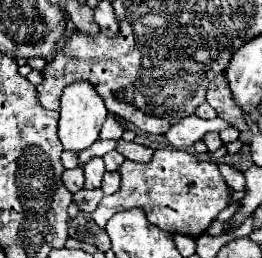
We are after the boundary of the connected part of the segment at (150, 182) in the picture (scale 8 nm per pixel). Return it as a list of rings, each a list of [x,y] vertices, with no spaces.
[[[172,147],[156,149],[150,163],[136,163],[126,159],[118,167],[118,173],[122,177],[120,189],[110,197],[102,197],[96,211],[92,213],[92,219],[98,227],[106,227],[106,221],[112,215],[128,207],[140,207],[146,211],[148,221],[160,229],[198,237],[208,229],[216,215],[228,207],[232,197],[232,189],[222,179],[218,165]]]

